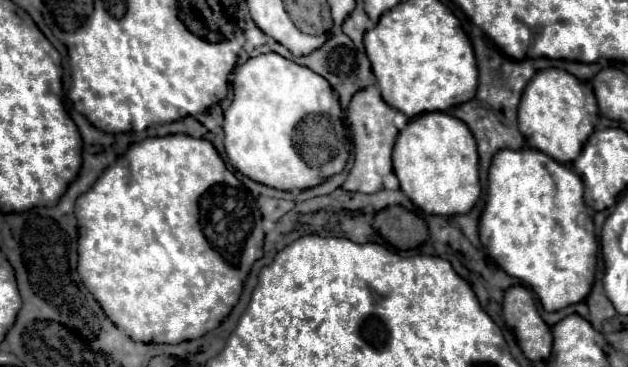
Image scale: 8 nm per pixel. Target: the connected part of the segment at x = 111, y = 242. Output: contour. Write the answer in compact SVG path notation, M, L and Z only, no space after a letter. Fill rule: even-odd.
M189 134L133 144L89 192L77 198L75 216L81 282L113 324L137 342L179 344L215 330L237 304L253 262L263 256L265 234L253 196L227 170L209 140Z

